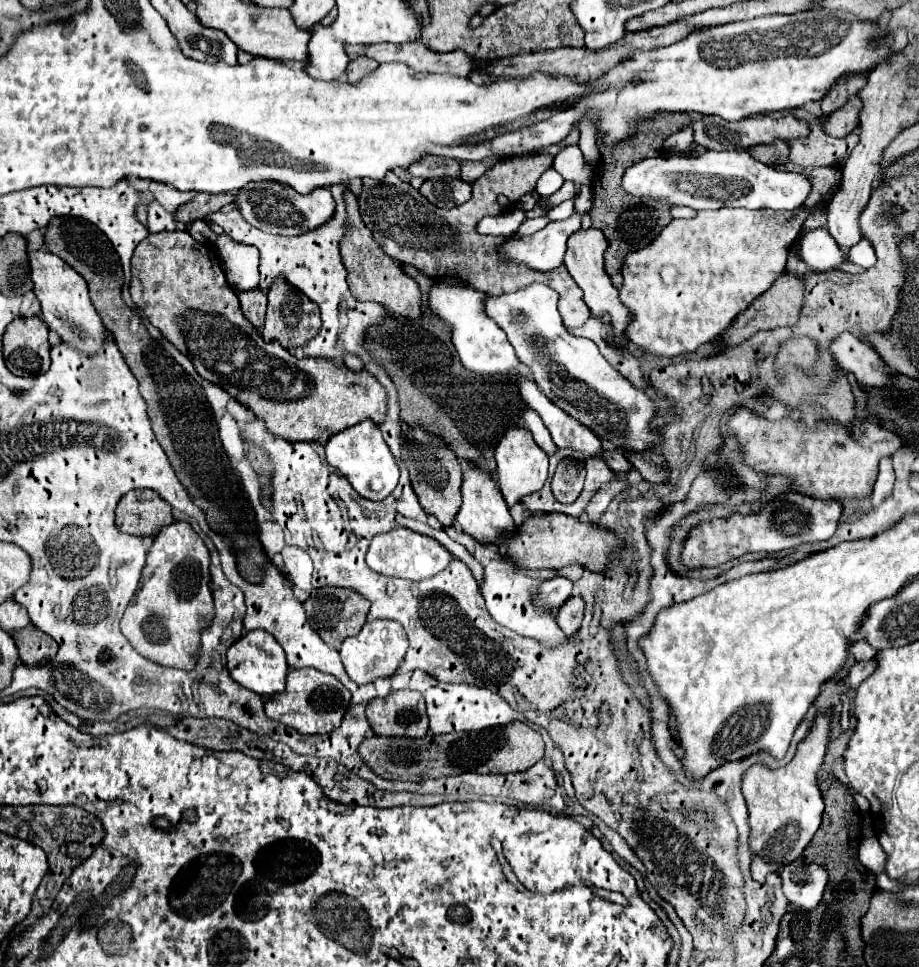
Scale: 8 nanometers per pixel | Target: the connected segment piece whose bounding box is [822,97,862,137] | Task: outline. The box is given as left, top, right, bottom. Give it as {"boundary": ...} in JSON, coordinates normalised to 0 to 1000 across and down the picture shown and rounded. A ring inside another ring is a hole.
{"boundary":[[[927,100],[927,104],[923,104],[923,109],[914,113],[914,117],[905,117],[905,125],[894,123],[897,135],[905,142],[921,142],[923,138],[931,135],[936,129],[936,121],[934,121],[936,113],[938,113],[936,100]]]}

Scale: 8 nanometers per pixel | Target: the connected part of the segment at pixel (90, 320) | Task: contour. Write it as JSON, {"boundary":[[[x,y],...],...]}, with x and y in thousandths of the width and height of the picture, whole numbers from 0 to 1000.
{"boundary":[[[35,260],[30,262],[30,270],[33,270],[33,282],[35,282],[33,289],[37,293],[37,303],[46,313],[46,326],[52,338],[61,342],[70,355],[87,361],[89,365],[96,367],[104,365],[104,359],[113,355],[115,342],[102,315],[98,313],[94,291],[65,266],[52,260]]]}

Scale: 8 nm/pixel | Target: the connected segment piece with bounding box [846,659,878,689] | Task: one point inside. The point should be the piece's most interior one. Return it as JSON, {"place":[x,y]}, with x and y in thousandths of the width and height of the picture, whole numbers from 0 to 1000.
{"place":[936,694]}

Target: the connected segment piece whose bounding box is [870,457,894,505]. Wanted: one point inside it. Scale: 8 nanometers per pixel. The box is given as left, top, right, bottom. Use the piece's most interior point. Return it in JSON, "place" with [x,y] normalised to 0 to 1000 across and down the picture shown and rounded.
{"place":[963,496]}

